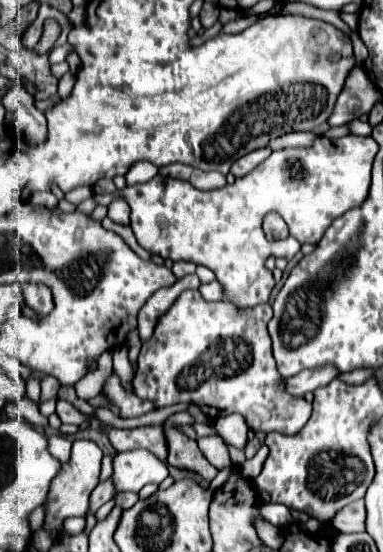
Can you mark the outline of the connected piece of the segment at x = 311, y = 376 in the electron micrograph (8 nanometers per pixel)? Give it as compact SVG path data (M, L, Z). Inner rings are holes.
M332 364L312 368L312 370L302 370L294 378L286 380L286 388L294 396L304 396L306 392L314 392L316 388L322 388L322 386L330 384L338 374L340 374L340 370L336 366L332 366Z

